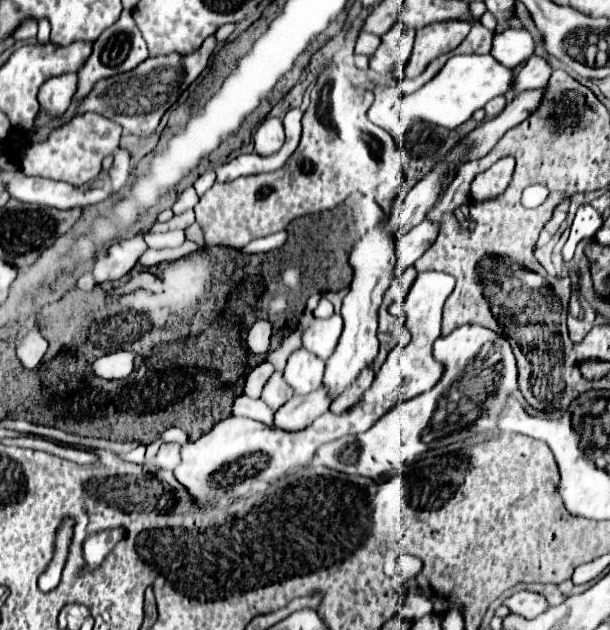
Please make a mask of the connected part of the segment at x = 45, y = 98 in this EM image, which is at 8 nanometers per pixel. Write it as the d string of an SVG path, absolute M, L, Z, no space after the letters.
M60 74L50 78L46 84L42 84L38 92L40 110L46 110L46 114L64 114L70 106L70 98L74 96L78 76L76 74Z

